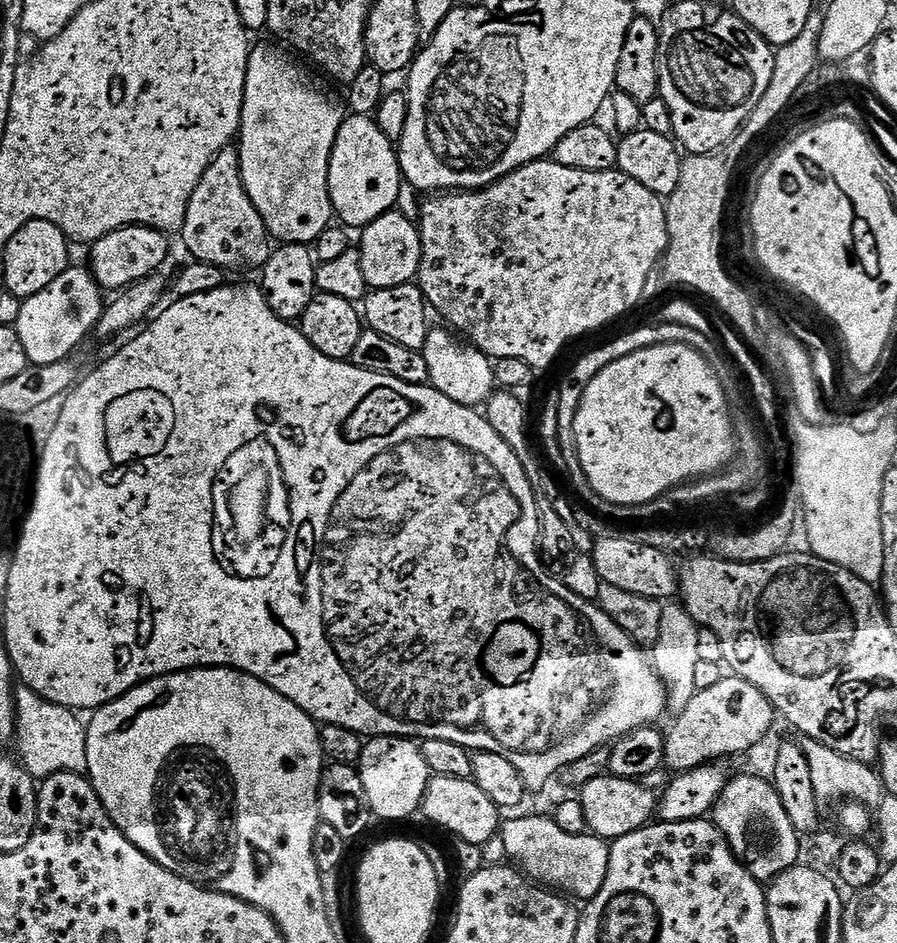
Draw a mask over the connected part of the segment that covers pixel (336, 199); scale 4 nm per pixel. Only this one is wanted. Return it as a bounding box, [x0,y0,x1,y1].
[328,115,402,230]

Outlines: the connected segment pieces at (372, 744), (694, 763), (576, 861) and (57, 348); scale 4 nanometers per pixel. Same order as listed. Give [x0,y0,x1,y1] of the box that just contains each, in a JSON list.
[[359,736,430,820],[664,674,777,774],[500,815,610,902],[15,266,106,365]]

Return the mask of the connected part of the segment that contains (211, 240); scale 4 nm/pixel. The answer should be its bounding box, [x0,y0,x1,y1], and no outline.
[183,147,274,273]

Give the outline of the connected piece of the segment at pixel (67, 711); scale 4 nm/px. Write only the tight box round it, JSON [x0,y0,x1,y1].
[14,687,88,782]

